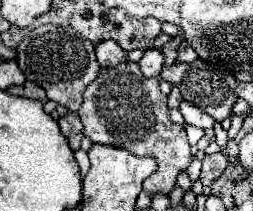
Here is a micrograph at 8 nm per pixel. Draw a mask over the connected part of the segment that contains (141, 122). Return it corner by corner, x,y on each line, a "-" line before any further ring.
120,62
116,68
100,68
96,80
86,86
78,110
84,136
94,144
126,148
132,154
152,156
156,160
158,172
144,180
144,192
148,194
168,194
176,184
176,176
192,162
186,132
170,120
170,110
166,106
168,98
160,92
158,82
156,76
144,78
138,62

